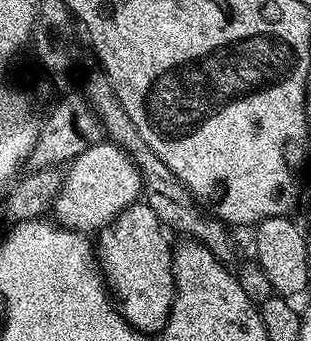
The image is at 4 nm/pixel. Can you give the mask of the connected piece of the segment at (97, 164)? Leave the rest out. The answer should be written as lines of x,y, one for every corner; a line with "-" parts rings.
103,140
89,146
69,163
68,173
52,205
52,214
58,225
67,230
98,232
103,226
109,226
124,208
139,201
141,193
142,178
134,162
114,142

